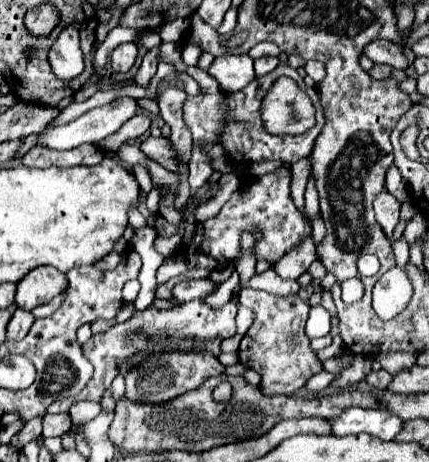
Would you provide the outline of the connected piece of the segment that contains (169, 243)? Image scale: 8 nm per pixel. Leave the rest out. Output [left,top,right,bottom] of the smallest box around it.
[154,235,181,258]

